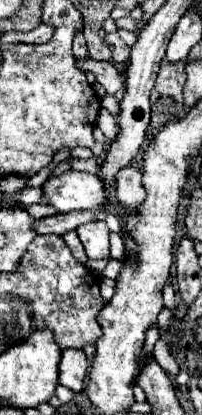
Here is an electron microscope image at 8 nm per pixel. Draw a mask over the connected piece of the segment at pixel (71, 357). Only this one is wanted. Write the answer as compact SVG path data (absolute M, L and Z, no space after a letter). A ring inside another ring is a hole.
M65 349L59 363L59 383L79 393L85 383L89 361L83 349Z

